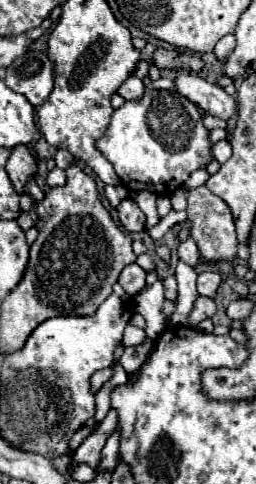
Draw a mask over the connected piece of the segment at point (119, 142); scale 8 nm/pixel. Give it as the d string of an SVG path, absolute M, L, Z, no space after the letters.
M145 91L143 97L135 101L125 101L119 109L115 109L107 131L101 139L97 139L95 145L103 153L103 157L115 167L115 173L119 175L121 183L133 193L151 191L155 195L171 195L187 181L187 177L195 169L205 167L213 159L213 145L209 141L209 131L203 127L199 107L177 91Z

